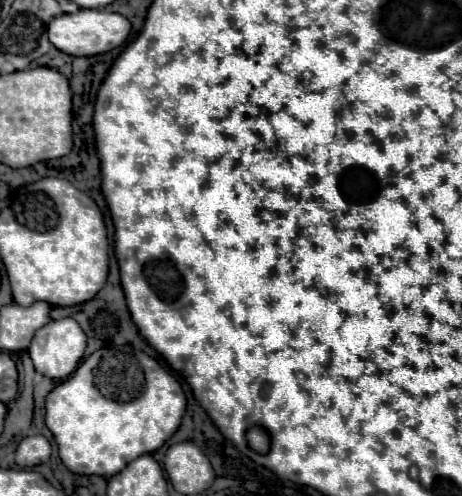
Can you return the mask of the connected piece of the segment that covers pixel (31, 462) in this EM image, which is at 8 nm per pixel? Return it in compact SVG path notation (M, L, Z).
M28 436L16 448L16 464L20 468L34 468L50 460L50 444L44 436Z

